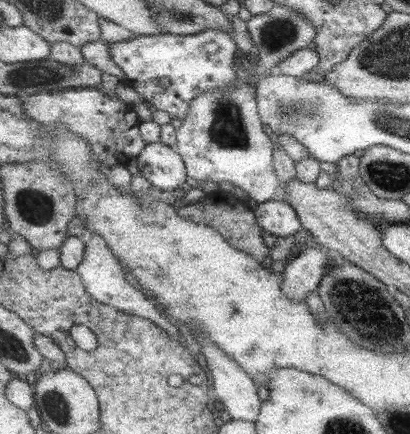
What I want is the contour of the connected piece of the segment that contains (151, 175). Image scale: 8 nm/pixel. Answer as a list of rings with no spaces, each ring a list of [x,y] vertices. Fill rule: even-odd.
[[[161,142],[147,143],[137,163],[139,174],[157,188],[172,191],[187,182],[184,159],[176,149]]]

